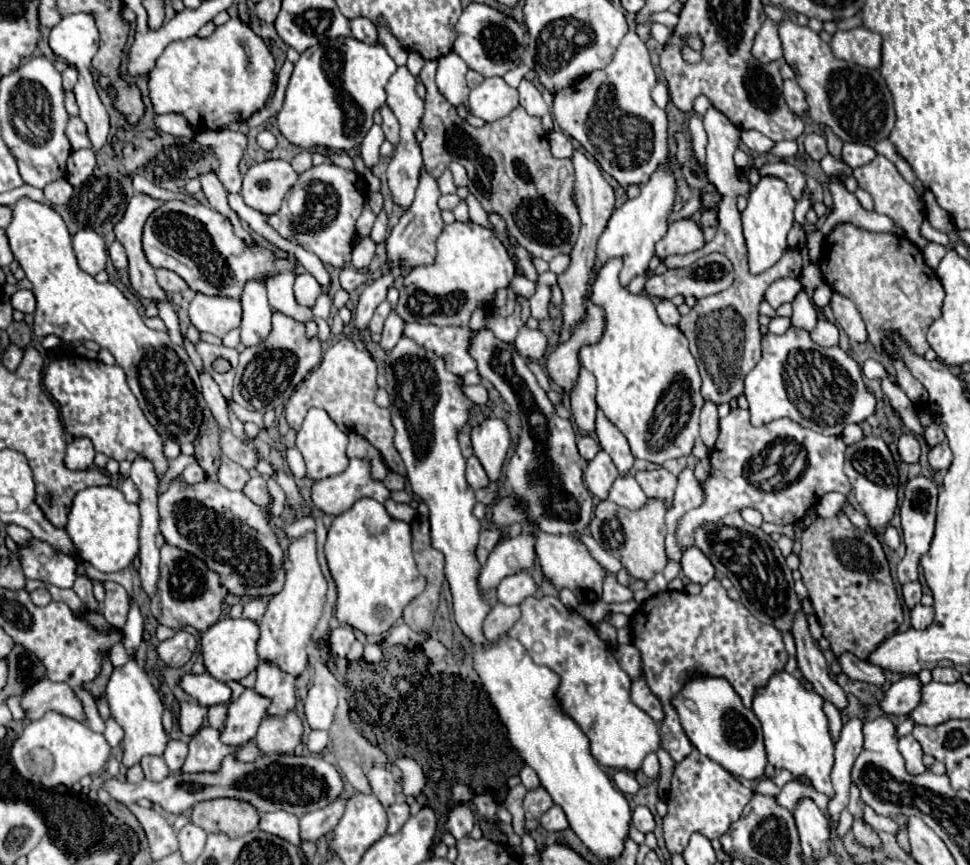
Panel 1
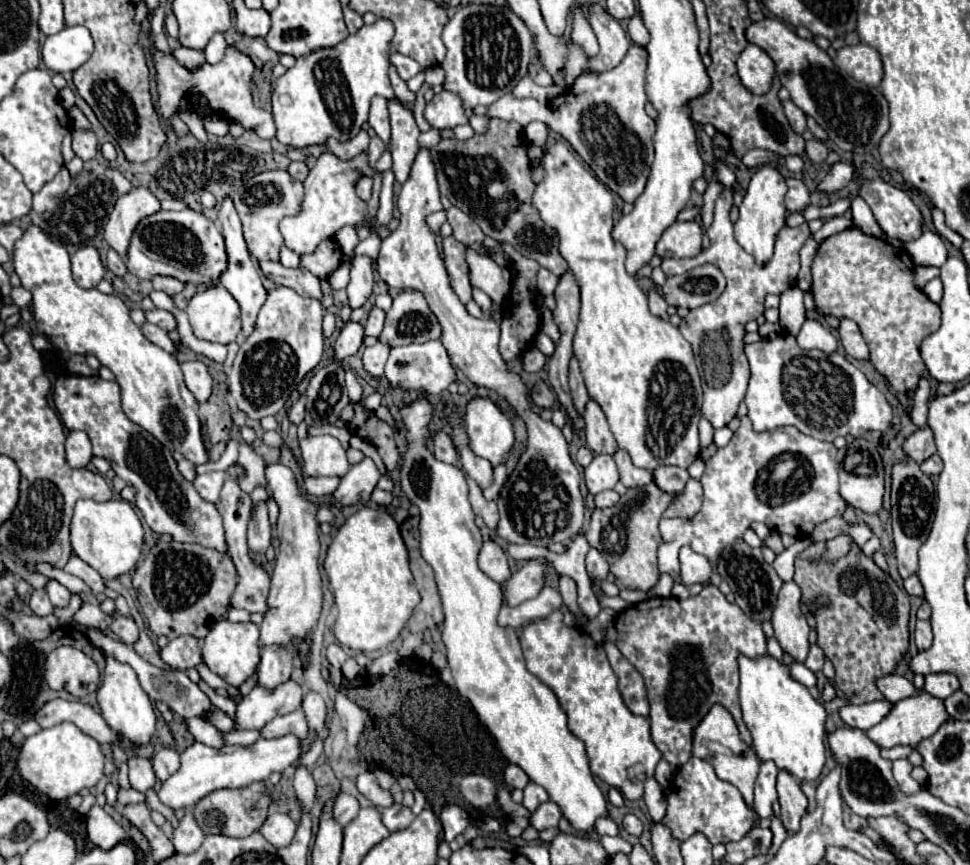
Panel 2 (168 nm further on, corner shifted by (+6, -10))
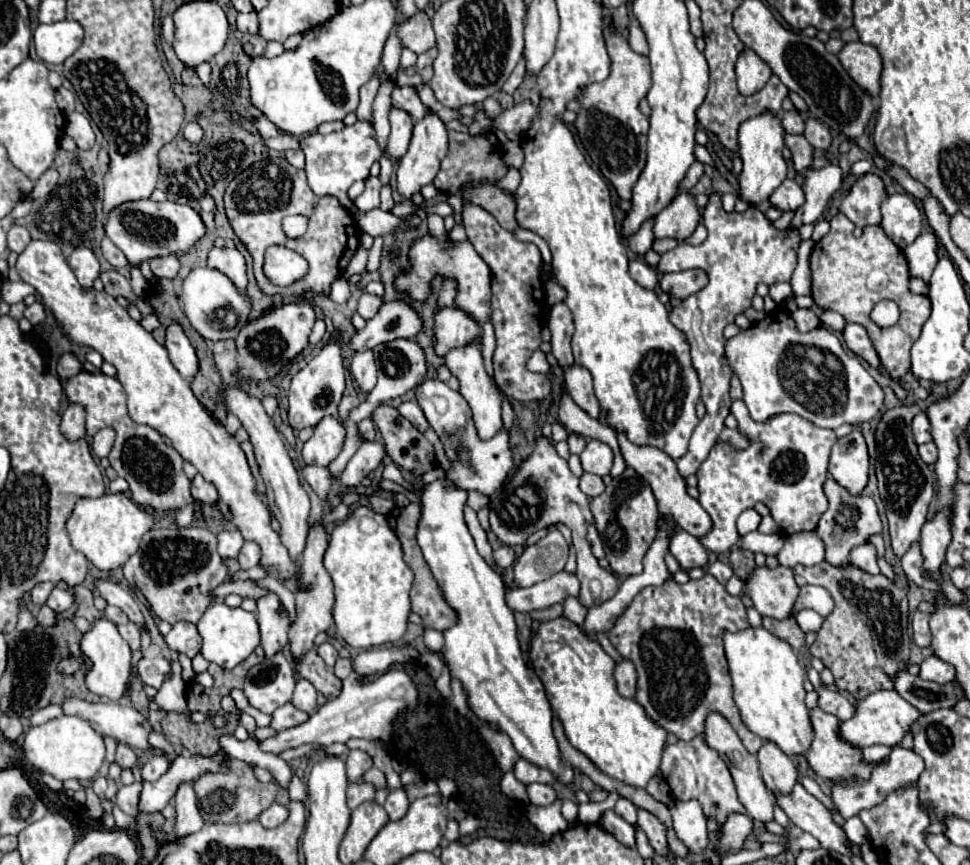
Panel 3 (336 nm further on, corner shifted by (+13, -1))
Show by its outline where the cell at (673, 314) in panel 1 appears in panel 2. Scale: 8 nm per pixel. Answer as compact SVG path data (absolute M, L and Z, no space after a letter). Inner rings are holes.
M649 292L649 310L653 316L657 318L663 318L663 320L669 320L669 314L667 314L667 302L663 300L663 296L659 292Z

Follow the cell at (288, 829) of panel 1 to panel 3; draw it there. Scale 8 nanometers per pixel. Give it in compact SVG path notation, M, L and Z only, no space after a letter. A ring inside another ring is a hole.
M274 803L274 805L270 805L270 807L258 817L258 821L260 821L264 827L272 829L272 827L282 825L282 823L286 821L286 817L288 817L288 809L286 809L284 805Z

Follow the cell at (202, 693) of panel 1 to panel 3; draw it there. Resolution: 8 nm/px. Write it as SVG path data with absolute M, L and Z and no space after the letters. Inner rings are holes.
M142 657L138 663L138 677L142 679L142 683L152 685L156 689L162 685L162 679L168 671L170 663L164 657Z

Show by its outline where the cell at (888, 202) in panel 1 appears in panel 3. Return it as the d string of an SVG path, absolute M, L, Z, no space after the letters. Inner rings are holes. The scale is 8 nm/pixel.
M890 195L882 203L880 225L900 249L906 249L922 231L922 215L908 195Z

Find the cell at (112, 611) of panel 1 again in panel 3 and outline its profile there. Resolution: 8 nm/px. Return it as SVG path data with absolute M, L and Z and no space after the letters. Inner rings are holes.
M134 623L120 625L118 631L120 631L120 635L124 637L124 641L130 645L132 651L138 651L138 649L140 649L140 629L138 629Z

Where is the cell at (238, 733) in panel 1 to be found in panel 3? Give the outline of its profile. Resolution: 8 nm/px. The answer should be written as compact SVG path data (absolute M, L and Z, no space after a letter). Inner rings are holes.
M278 651L274 657L266 657L262 663L254 665L248 671L248 677L244 681L244 693L250 701L250 705L264 713L274 713L274 709L286 705L294 693L294 667L286 659L286 655L282 651Z

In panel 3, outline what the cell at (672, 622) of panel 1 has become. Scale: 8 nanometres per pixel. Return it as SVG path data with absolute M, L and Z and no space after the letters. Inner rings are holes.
M706 573L702 579L688 581L686 585L680 585L670 577L660 587L646 587L624 611L624 615L616 621L608 637L612 645L618 649L618 653L634 663L638 673L636 701L660 727L664 727L668 733L678 735L678 739L690 741L692 737L704 733L704 721L710 713L720 713L734 727L744 747L750 753L758 753L764 741L758 735L754 735L750 729L746 729L746 725L740 719L738 707L732 699L732 679L722 645L724 629L740 631L746 627L748 627L746 607L742 605L740 597L730 595L716 577Z

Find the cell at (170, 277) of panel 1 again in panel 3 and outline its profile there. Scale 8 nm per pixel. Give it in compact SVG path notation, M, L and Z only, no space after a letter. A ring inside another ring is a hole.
M166 255L166 257L154 257L150 261L152 273L156 277L166 277L166 279L174 279L178 275L180 269L180 261L176 255Z

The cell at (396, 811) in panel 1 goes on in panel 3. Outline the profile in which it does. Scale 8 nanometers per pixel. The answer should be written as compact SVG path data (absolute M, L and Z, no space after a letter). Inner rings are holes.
M394 789L394 791L388 793L384 809L390 815L390 821L398 821L398 819L402 819L406 815L408 805L410 805L410 801L408 801L406 793L402 789Z

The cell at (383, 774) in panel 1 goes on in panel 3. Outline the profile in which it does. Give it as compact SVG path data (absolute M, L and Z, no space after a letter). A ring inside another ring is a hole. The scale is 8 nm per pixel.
M354 749L346 757L346 769L348 769L348 779L350 783L356 783L368 769L372 767L372 757L366 751Z

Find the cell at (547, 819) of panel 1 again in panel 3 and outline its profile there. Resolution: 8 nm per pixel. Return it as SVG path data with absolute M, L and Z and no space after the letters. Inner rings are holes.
M534 783L534 785L528 785L528 797L534 805L550 805L556 799L556 791L552 785Z

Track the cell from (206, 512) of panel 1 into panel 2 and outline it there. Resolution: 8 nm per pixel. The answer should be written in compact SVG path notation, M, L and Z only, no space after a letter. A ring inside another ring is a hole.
M61 376L55 380L51 398L63 426L67 430L87 432L93 454L111 460L111 468L123 478L135 492L135 504L141 510L145 524L155 534L171 534L175 542L193 542L205 548L215 548L221 554L229 554L225 546L225 530L221 526L221 514L215 504L205 502L191 482L187 482L173 460L171 452L161 446L147 430L141 430L121 410L119 384L107 382L99 376Z

